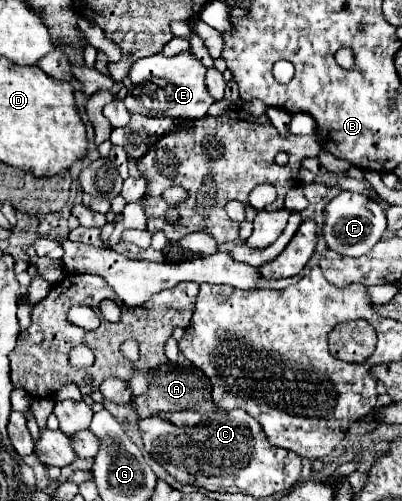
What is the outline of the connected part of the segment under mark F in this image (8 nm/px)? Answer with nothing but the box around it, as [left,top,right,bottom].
[322,192,386,256]

